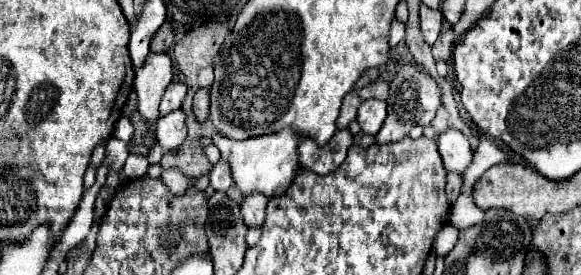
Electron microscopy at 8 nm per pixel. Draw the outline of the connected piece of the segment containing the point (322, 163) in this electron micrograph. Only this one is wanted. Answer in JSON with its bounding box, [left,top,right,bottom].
[298,129,352,175]

